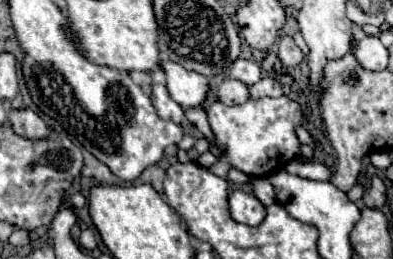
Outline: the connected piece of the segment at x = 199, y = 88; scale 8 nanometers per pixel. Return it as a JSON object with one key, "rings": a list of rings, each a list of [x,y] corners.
{"rings":[[[161,61],[161,69],[165,73],[165,87],[171,99],[181,107],[195,107],[205,101],[209,89],[209,81],[205,75],[187,71],[175,61]]]}

